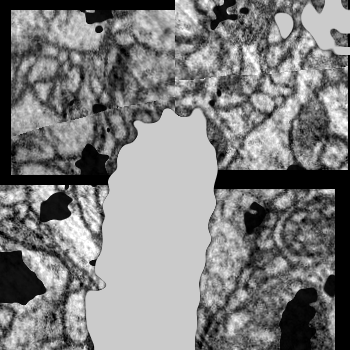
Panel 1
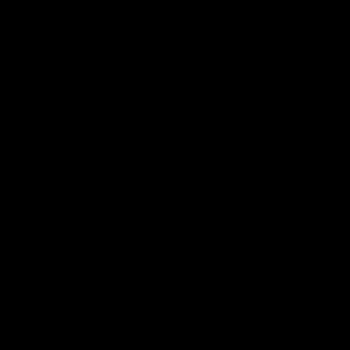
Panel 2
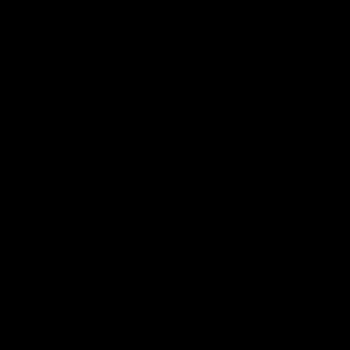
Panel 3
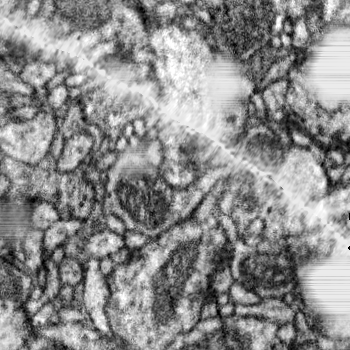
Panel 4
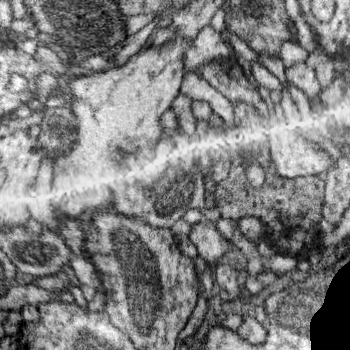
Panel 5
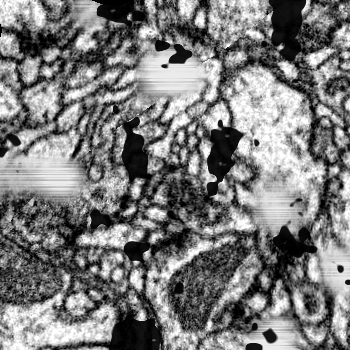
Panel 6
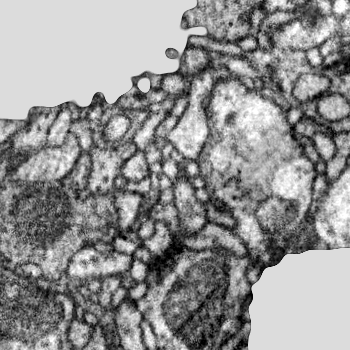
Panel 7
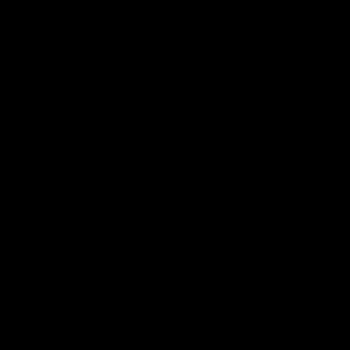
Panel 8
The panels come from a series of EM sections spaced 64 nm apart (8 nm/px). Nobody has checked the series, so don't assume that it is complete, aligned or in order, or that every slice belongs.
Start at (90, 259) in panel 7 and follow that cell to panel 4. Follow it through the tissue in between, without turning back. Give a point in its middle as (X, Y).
(101, 245)

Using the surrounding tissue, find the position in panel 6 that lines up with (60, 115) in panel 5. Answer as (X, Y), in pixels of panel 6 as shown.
(319, 132)

